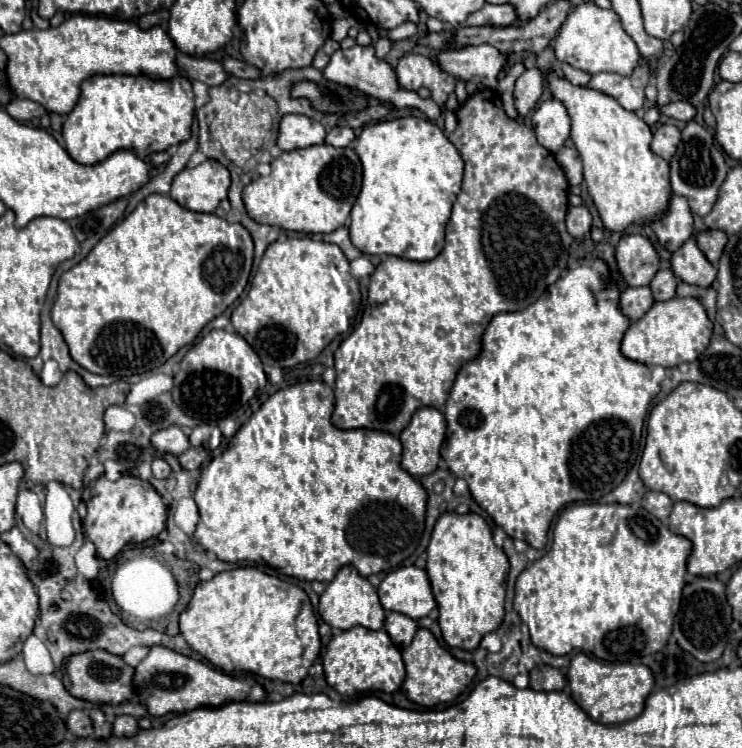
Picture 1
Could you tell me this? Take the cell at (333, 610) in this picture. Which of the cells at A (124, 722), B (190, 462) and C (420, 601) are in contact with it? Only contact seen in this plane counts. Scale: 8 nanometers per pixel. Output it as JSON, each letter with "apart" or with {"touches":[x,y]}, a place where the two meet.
{"A":"apart","B":"apart","C":{"touches":[379,598]}}

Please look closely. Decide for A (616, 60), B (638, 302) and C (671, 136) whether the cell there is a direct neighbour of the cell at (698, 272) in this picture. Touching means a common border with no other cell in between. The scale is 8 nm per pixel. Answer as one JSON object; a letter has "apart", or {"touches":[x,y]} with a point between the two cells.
{"A":"apart","B":"apart","C":"apart"}

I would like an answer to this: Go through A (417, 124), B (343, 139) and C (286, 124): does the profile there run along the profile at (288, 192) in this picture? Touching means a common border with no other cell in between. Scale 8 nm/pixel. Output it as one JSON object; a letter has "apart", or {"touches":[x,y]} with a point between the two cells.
{"A":{"touches":[361,182]},"B":{"touches":[337,147]},"C":{"touches":[306,147]}}

